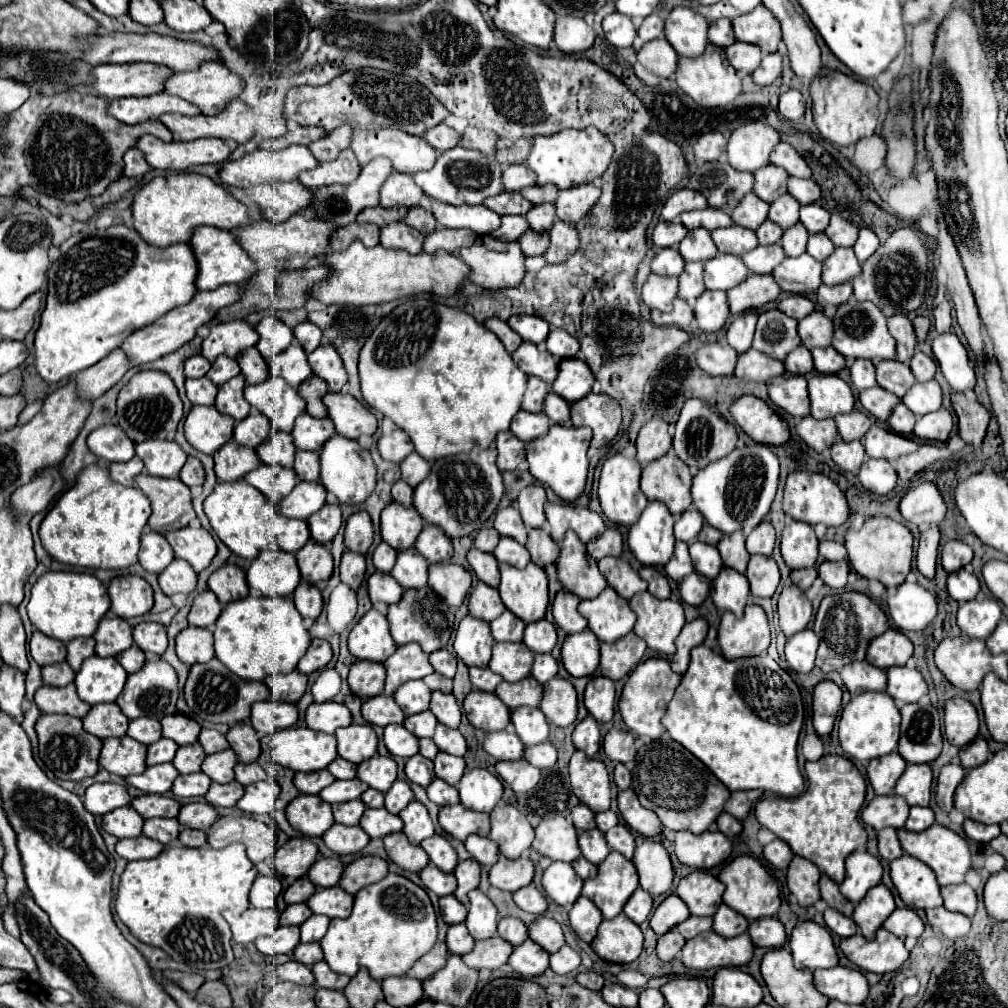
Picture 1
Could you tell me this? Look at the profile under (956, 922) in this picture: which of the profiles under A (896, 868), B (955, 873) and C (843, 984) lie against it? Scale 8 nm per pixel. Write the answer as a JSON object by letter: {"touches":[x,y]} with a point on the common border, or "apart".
{"A":{"touches":[933,907]},"B":"apart","C":"apart"}

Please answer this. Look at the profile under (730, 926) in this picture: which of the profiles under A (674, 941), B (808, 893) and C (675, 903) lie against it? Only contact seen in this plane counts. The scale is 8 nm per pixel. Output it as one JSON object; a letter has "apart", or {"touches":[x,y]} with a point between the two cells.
{"A":"apart","B":"apart","C":"apart"}

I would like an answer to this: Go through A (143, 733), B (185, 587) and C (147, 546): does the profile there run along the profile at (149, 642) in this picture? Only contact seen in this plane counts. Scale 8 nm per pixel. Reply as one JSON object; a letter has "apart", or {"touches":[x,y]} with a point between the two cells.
{"A":"apart","B":"apart","C":"apart"}

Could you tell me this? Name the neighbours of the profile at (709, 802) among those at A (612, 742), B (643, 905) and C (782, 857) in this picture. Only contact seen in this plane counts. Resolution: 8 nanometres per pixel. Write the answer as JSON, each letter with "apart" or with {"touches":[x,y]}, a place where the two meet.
{"A":{"touches":[635,754]},"B":"apart","C":"apart"}

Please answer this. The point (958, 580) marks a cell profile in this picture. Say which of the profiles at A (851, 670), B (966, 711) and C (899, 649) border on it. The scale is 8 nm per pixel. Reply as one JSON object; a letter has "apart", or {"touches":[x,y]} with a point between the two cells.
{"A":"apart","B":"apart","C":"apart"}

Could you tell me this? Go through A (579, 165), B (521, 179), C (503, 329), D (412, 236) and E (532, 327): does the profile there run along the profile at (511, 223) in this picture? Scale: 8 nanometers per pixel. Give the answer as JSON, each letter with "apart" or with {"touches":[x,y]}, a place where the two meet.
{"A":"apart","B":"apart","C":"apart","D":"apart","E":"apart"}

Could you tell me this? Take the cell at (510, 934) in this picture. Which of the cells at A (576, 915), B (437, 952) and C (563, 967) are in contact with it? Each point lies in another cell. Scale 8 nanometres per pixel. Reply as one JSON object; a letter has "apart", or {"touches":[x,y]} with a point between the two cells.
{"A":"apart","B":"apart","C":"apart"}

